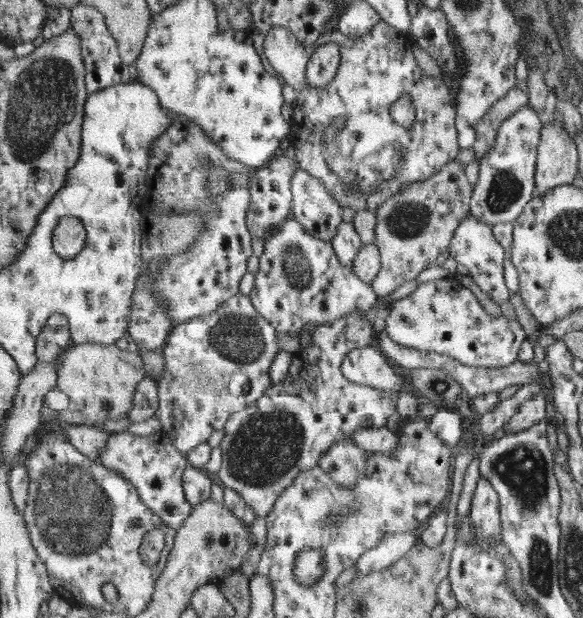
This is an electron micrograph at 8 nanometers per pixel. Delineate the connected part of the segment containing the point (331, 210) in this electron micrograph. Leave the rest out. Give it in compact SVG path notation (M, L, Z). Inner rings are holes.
M298 168L292 178L293 216L314 238L330 242L342 224L341 205L324 188L324 184Z

